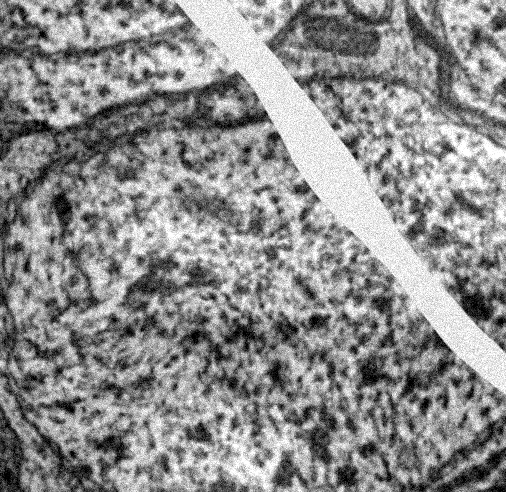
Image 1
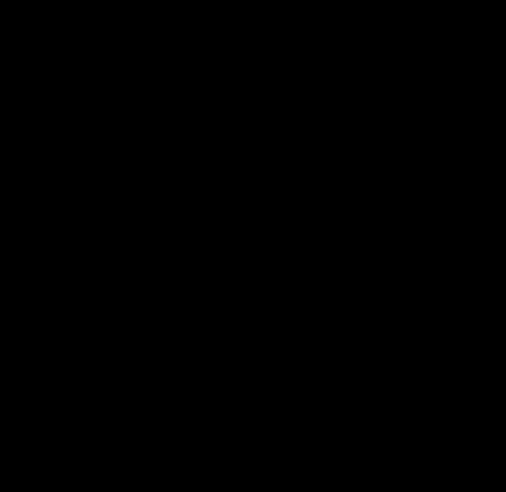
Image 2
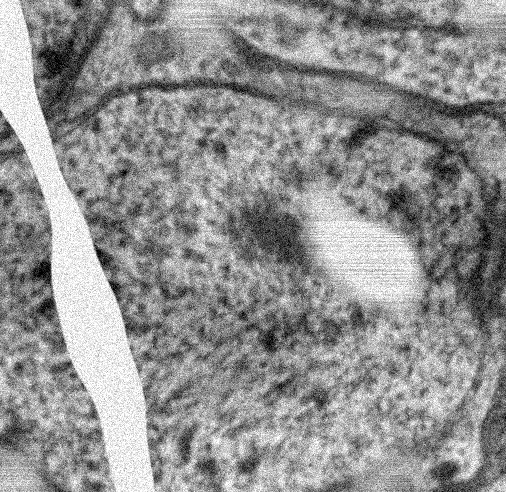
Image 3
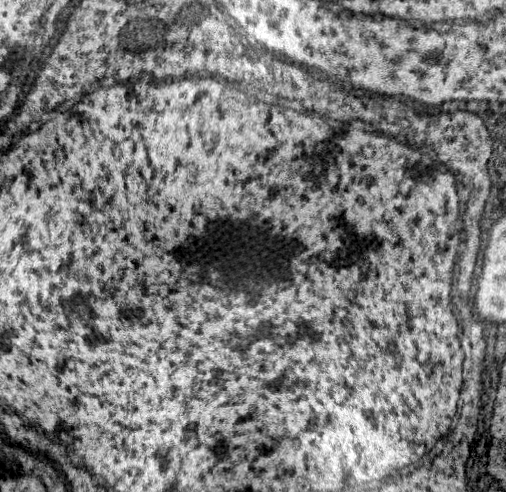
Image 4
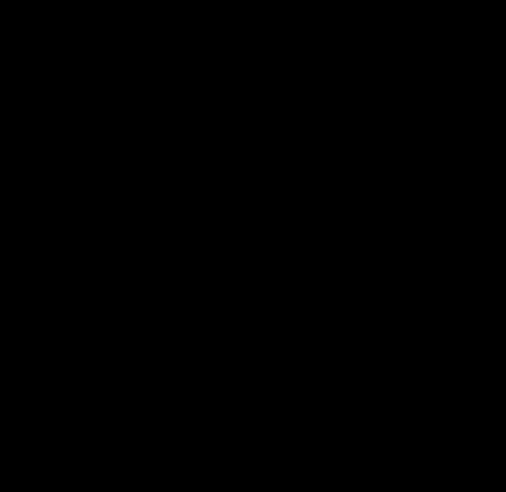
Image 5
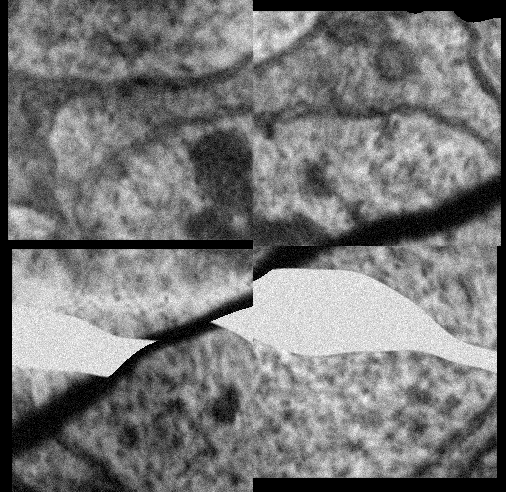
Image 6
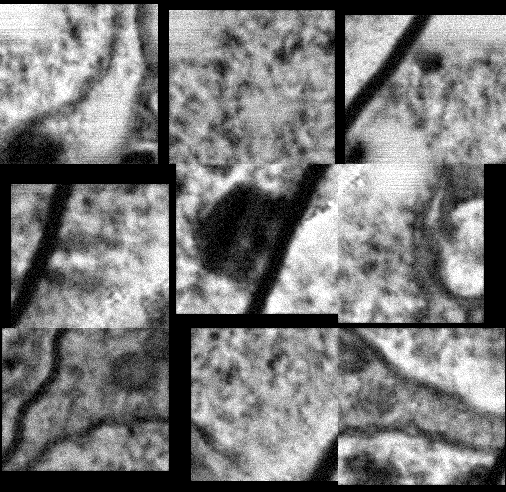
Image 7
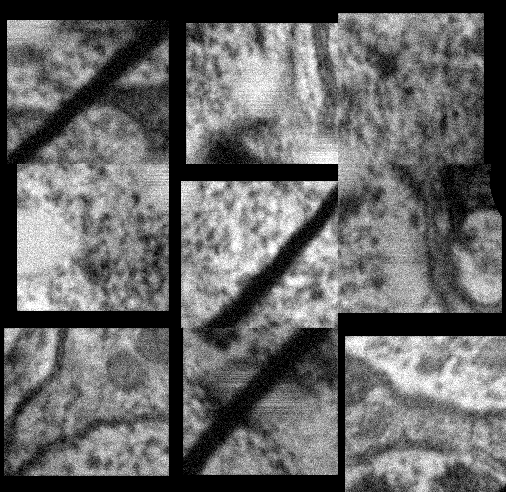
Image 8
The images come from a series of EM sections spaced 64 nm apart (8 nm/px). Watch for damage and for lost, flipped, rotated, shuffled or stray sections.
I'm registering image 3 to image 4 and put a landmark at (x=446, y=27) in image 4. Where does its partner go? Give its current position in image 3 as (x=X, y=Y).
(x=469, y=28)

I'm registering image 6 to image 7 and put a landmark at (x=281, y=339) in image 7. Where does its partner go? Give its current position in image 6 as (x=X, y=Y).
(x=373, y=263)

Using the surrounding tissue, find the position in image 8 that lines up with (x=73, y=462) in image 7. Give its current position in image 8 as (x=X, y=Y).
(x=68, y=464)

